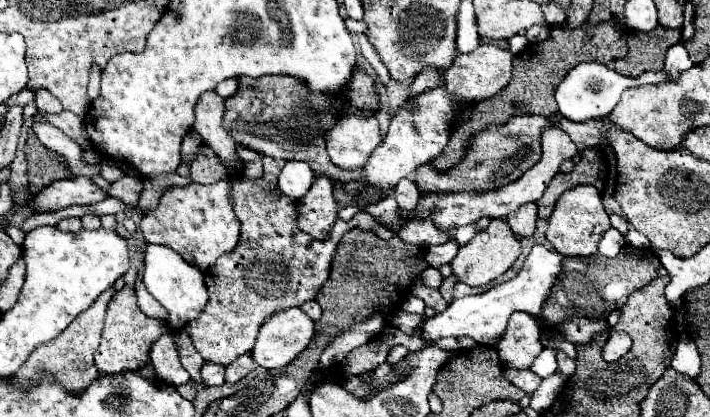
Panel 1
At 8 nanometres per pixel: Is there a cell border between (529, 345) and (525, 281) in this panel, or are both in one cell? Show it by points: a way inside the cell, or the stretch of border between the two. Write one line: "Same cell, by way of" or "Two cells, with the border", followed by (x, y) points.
Two cells, with the border (494, 347), (503, 338), (510, 316), (514, 312), (525, 312), (528, 316), (535, 319), (539, 327), (542, 327), (542, 330)

